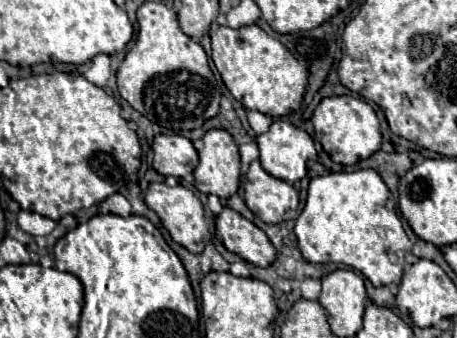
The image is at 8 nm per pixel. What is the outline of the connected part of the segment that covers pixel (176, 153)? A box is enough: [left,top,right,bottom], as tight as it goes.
[152,135,199,177]

